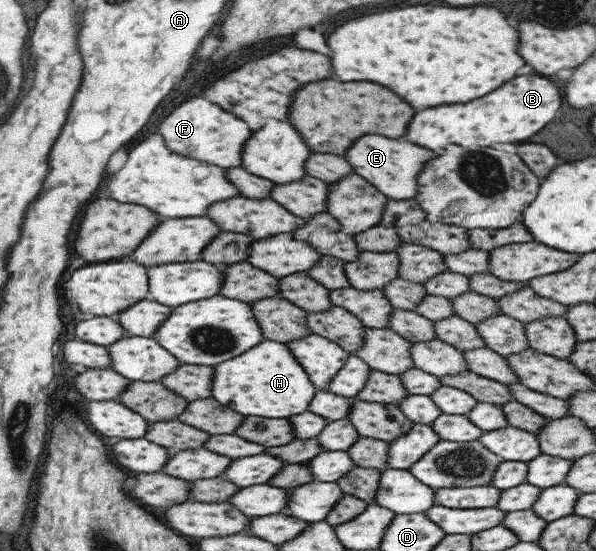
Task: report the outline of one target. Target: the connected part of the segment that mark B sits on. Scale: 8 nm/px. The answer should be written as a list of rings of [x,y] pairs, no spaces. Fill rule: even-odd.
[[[521,75],[513,77],[503,87],[497,87],[497,91],[491,91],[489,95],[473,99],[471,103],[441,105],[415,113],[405,131],[405,139],[433,151],[445,149],[449,143],[471,149],[473,145],[493,147],[495,143],[517,143],[535,135],[543,125],[547,125],[555,117],[559,105],[561,93],[551,81],[533,75]]]

